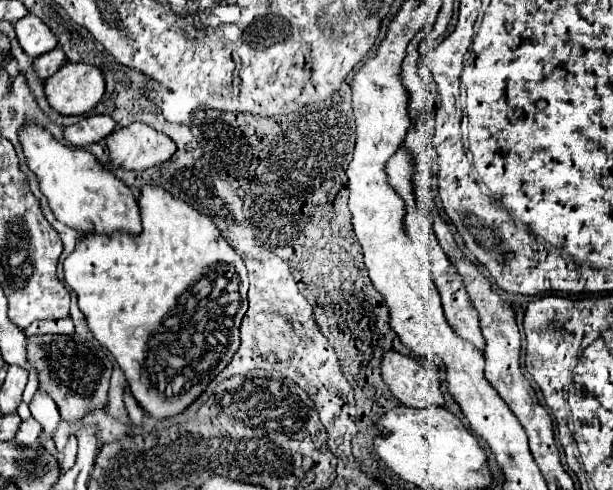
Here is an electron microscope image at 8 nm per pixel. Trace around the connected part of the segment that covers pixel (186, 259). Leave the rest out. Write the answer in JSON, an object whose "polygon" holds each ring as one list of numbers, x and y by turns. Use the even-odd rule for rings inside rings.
{"polygon":[[144,184,140,188,138,206,140,206,140,216,142,216,142,232,138,236,128,234,128,232,114,232,114,234,94,234,92,232,92,234,82,236,78,240,74,252,68,254,68,258,64,260,64,278,66,278,66,284,78,294,78,306,82,310,82,314,86,316,94,338,112,352,112,356,116,358,116,362,120,364,120,368,128,380,128,386,130,386,134,398,140,402,142,410,146,410,148,414,152,414,156,418,166,418,166,416,178,414,184,408,188,408,206,390,208,382,220,370,224,370,228,366,234,352,238,350,240,324,248,310,248,296,246,296,248,294,248,272,246,272,242,258,230,248,230,244,222,238,222,234,218,232,216,224,210,218,206,214,200,214,198,210,194,210,188,202,174,198,162,186]]}

